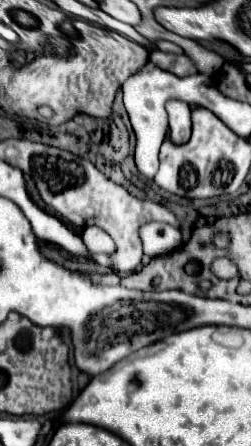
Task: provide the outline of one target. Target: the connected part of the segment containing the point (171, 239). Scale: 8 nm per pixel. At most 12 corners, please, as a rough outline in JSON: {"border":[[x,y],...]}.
{"border":[[165,222],[143,224],[139,236],[149,258],[183,244],[181,230]]}

